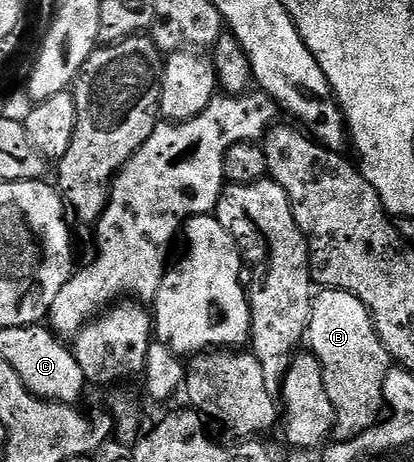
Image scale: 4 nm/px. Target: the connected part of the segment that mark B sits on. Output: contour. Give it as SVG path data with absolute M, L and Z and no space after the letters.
M338 288L318 291L309 315L307 348L321 364L325 393L333 407L336 439L351 440L378 423L391 357L373 326L369 308L355 294Z

